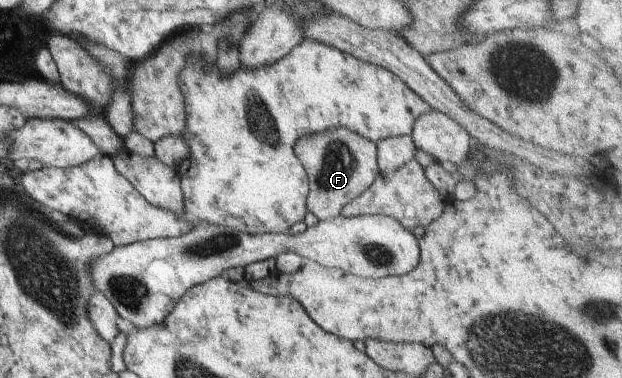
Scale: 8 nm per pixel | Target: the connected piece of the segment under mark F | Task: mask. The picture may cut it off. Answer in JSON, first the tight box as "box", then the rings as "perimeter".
{"box":[295,129,379,220],"perimeter":[[[333,129],[311,139],[299,139],[295,145],[297,159],[303,164],[308,177],[309,193],[306,208],[319,220],[339,216],[341,210],[377,179],[379,169],[376,160],[377,145],[359,133],[345,129]]]}

